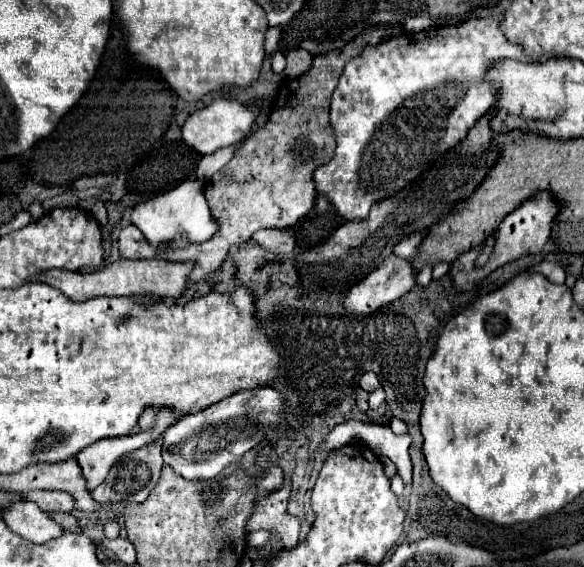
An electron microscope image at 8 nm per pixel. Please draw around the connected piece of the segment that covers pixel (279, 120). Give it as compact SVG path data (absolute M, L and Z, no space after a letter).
M380 24L374 32L368 32L366 36L358 36L354 42L344 46L342 52L332 52L332 54L324 54L320 58L314 58L312 68L304 76L300 76L298 82L296 82L296 88L304 86L304 90L300 94L286 94L286 96L282 94L282 96L276 98L272 114L270 114L270 120L266 122L266 126L256 130L254 134L250 134L240 144L240 148L236 150L234 158L220 172L216 172L210 178L210 182L206 184L206 190L204 190L206 192L206 200L208 200L212 218L218 222L218 230L216 230L216 234L210 240L206 240L202 244L188 244L184 248L154 248L154 246L150 246L150 242L146 242L146 238L140 234L140 230L130 224L130 226L126 226L120 232L120 238L118 238L120 256L122 258L136 258L136 260L158 258L158 260L168 260L168 262L194 262L192 276L188 278L188 288L192 288L202 278L206 278L208 274L212 274L214 270L220 268L220 264L224 262L230 246L244 244L256 230L262 230L262 228L274 228L274 230L288 228L288 226L296 224L302 216L306 216L312 210L314 200L316 200L314 170L320 164L328 164L332 160L332 154L334 154L334 148L336 148L332 126L330 126L330 120L328 120L328 110L330 110L330 96L332 96L332 92L334 92L334 88L338 84L338 78L340 78L340 74L344 70L344 64L350 58L354 58L356 54L360 54L364 42L366 44L376 44L376 42L380 42L380 40L384 40L388 36L396 36L396 34L398 32L386 30Z

